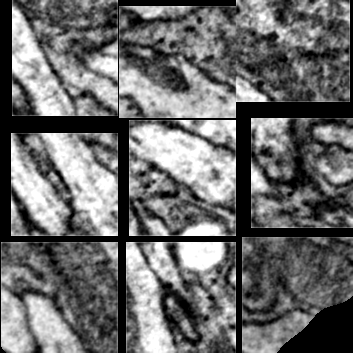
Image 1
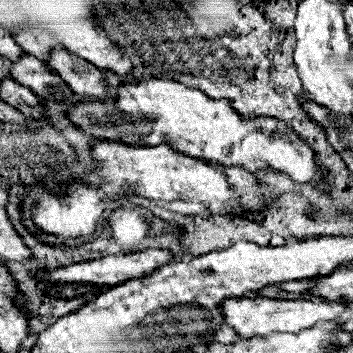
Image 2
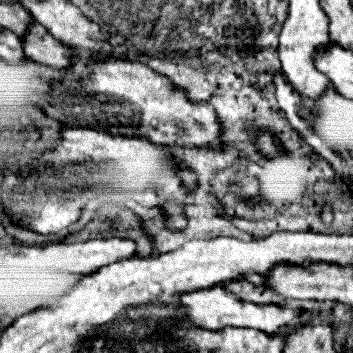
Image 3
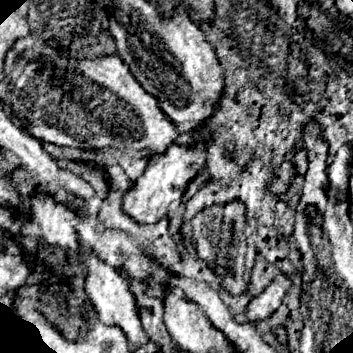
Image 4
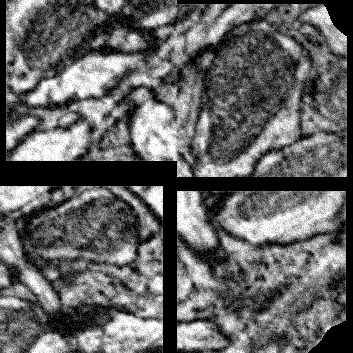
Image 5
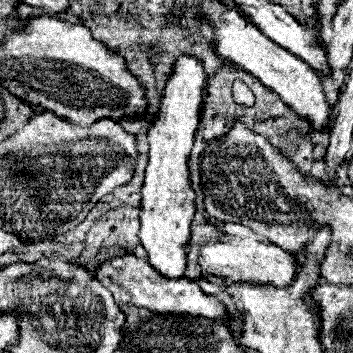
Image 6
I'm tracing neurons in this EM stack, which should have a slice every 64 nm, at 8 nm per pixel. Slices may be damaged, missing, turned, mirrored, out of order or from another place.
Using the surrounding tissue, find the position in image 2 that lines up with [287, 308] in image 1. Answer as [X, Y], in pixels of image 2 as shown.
[21, 202]

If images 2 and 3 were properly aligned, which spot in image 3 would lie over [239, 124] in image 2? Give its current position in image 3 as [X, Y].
[224, 117]

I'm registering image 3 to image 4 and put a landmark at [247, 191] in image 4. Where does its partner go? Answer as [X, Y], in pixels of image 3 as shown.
[239, 140]

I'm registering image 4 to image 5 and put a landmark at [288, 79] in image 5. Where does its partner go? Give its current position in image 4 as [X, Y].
[55, 67]

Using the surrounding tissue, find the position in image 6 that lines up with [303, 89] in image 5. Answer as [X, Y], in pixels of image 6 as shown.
[11, 142]

